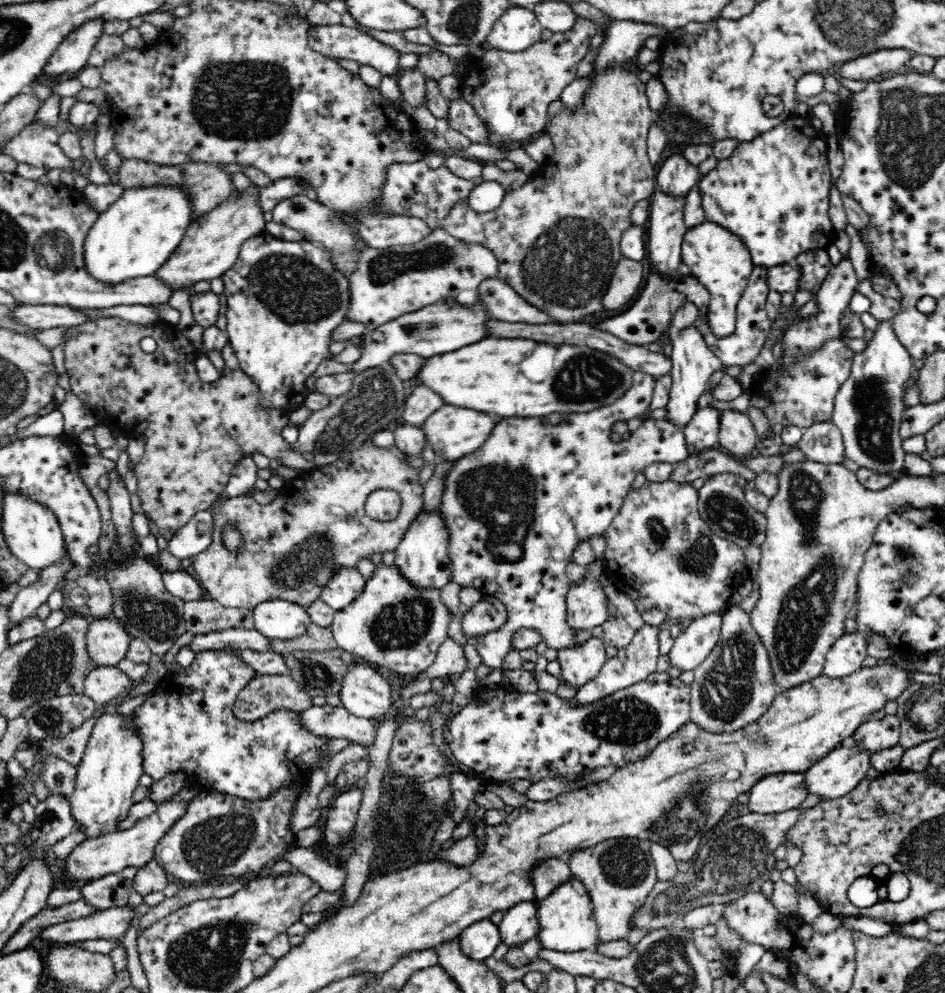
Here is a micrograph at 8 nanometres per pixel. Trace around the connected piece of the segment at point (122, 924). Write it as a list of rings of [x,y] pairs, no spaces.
[[[144,902],[136,907],[129,905],[111,907],[82,919],[78,918],[50,926],[50,928],[42,931],[40,936],[44,940],[55,943],[55,946],[86,940],[110,940],[120,943],[126,931],[131,928],[133,919],[146,916],[150,908]]]

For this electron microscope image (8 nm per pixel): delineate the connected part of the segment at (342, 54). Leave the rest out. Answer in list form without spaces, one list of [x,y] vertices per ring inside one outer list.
[[[341,24],[332,26],[311,26],[308,34],[309,48],[322,54],[327,60],[350,60],[358,65],[368,65],[381,75],[392,75],[398,69],[398,58],[401,54],[392,46],[386,45],[371,35],[362,32],[358,27],[346,27]]]

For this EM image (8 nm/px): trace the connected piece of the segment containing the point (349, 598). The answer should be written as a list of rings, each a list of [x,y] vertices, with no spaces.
[[[340,567],[322,589],[321,599],[334,612],[342,610],[362,594],[366,581],[358,569]]]

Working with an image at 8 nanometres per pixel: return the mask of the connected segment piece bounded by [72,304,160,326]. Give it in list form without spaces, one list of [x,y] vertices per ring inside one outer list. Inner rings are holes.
[[[118,304],[112,308],[73,308],[80,311],[86,320],[98,320],[99,318],[120,317],[129,322],[141,324],[142,326],[150,326],[154,322],[159,322],[160,318],[152,309],[143,304]]]

